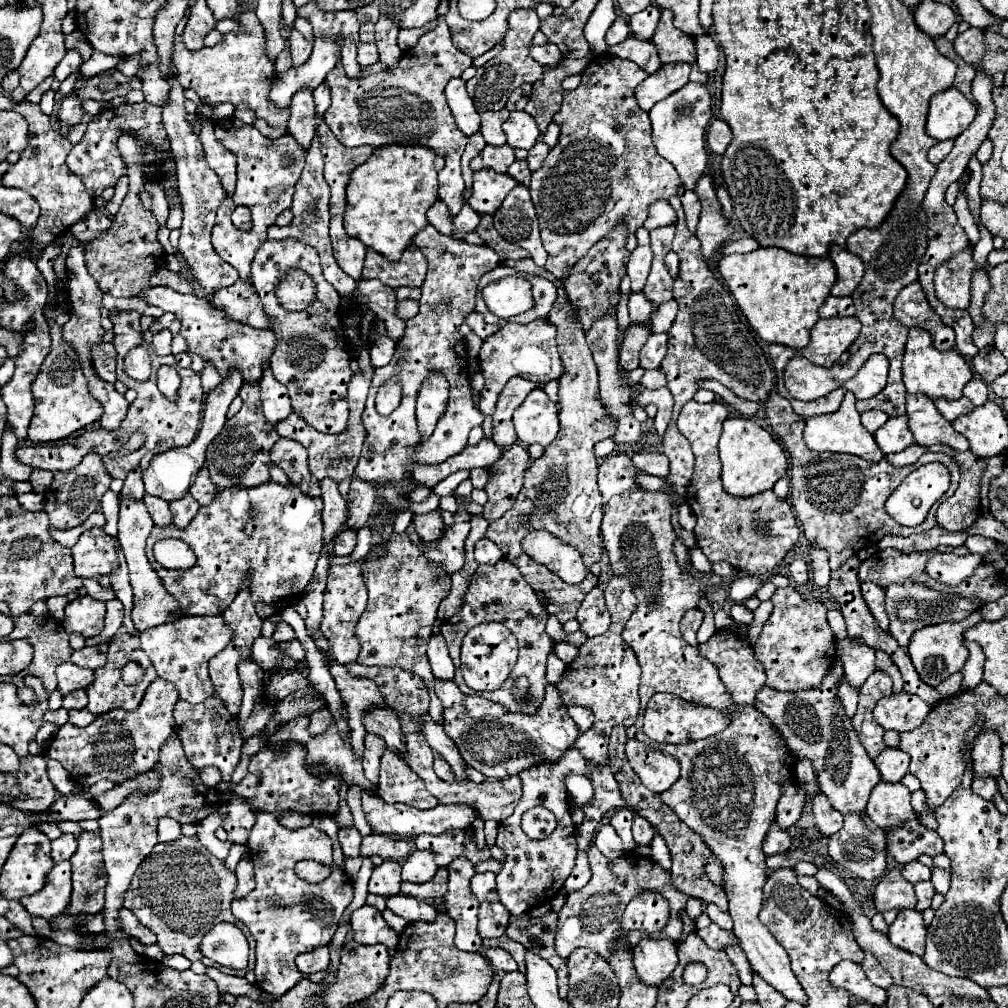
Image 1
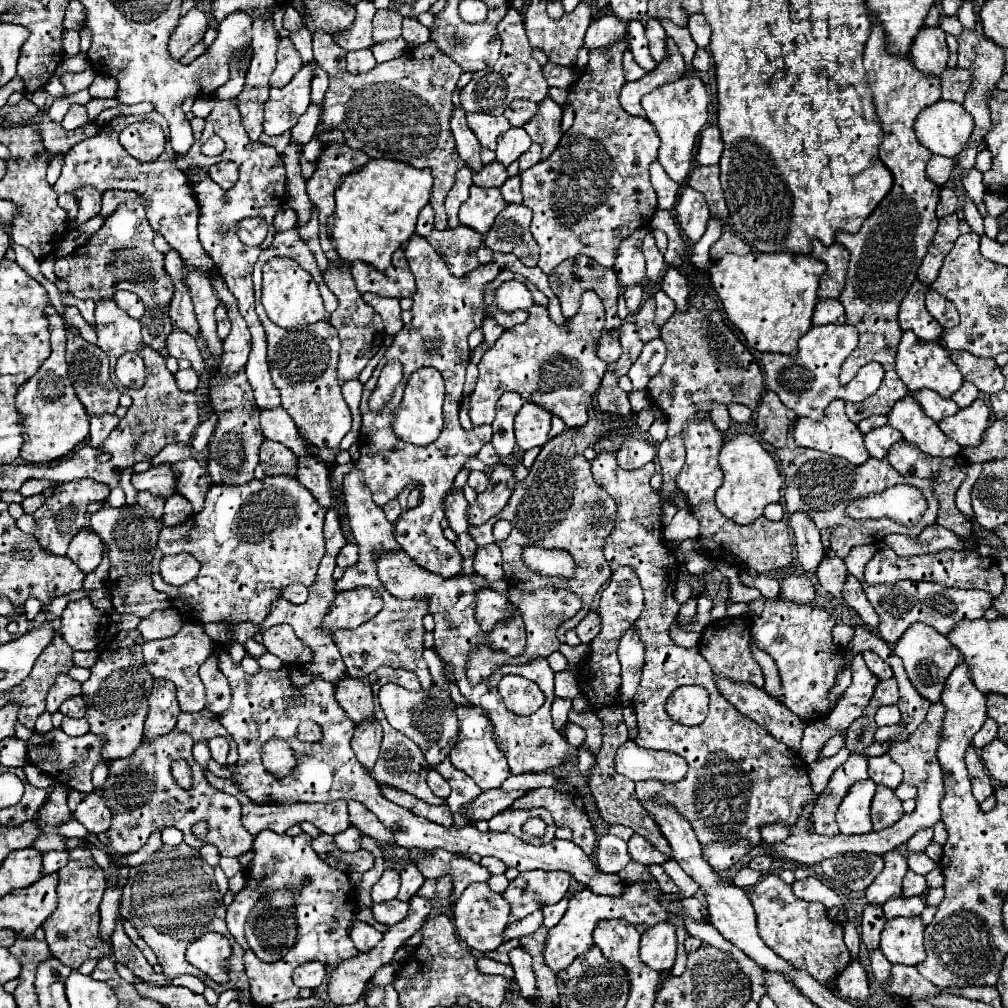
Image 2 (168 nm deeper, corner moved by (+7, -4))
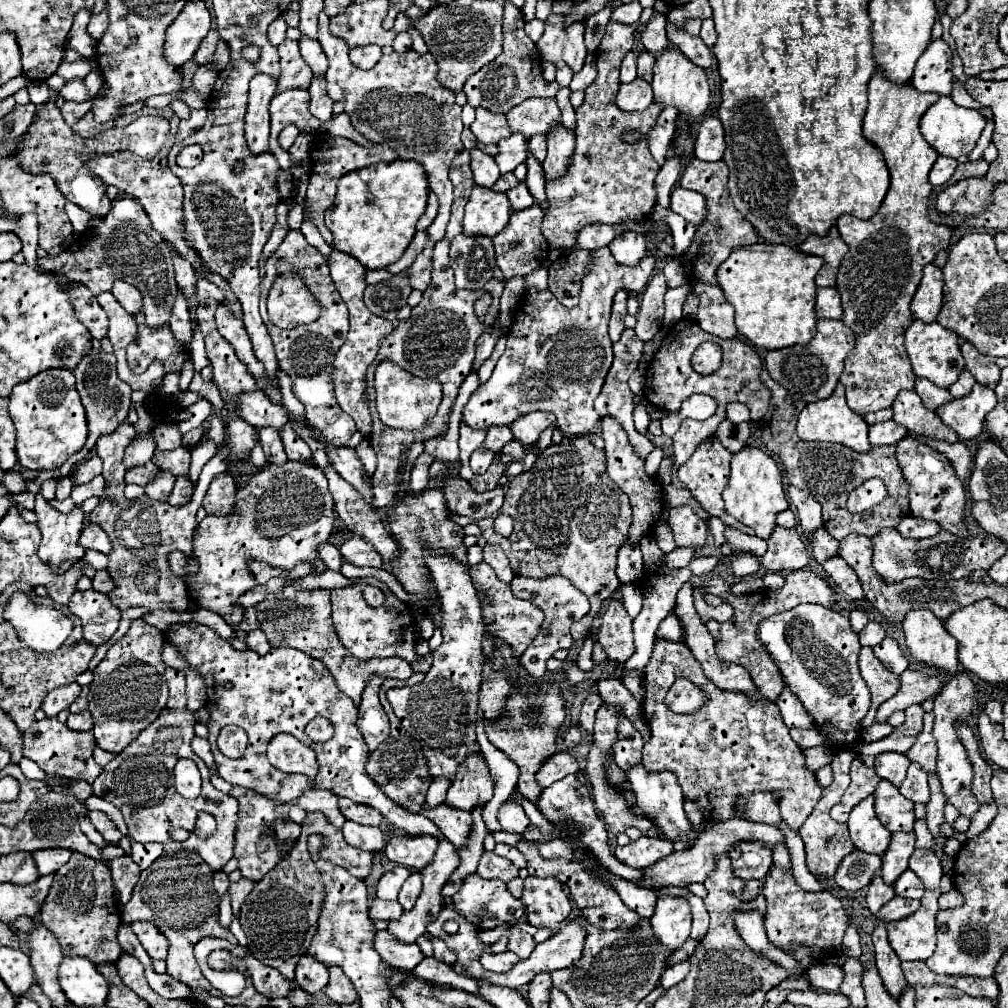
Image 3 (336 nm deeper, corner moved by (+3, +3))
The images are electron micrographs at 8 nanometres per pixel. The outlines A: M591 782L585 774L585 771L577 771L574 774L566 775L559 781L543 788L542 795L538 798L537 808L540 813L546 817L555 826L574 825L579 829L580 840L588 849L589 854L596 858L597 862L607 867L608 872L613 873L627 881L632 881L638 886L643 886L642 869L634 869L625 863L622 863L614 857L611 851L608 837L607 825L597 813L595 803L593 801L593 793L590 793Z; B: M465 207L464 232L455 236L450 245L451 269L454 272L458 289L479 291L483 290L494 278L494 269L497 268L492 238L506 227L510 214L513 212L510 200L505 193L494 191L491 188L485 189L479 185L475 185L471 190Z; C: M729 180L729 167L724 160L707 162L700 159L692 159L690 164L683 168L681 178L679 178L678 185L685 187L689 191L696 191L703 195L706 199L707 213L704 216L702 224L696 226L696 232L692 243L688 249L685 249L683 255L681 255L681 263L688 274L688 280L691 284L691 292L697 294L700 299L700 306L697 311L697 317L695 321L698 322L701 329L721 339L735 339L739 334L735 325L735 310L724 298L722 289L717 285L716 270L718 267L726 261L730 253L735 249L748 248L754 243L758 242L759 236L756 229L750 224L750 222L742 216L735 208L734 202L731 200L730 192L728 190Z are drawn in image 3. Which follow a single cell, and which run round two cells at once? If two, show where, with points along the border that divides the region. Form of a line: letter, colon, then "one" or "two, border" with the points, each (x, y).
A: one
B: two, border (463, 232), (470, 236), (484, 235), (491, 238)
C: two, border (690, 281), (696, 278), (710, 284), (716, 284)

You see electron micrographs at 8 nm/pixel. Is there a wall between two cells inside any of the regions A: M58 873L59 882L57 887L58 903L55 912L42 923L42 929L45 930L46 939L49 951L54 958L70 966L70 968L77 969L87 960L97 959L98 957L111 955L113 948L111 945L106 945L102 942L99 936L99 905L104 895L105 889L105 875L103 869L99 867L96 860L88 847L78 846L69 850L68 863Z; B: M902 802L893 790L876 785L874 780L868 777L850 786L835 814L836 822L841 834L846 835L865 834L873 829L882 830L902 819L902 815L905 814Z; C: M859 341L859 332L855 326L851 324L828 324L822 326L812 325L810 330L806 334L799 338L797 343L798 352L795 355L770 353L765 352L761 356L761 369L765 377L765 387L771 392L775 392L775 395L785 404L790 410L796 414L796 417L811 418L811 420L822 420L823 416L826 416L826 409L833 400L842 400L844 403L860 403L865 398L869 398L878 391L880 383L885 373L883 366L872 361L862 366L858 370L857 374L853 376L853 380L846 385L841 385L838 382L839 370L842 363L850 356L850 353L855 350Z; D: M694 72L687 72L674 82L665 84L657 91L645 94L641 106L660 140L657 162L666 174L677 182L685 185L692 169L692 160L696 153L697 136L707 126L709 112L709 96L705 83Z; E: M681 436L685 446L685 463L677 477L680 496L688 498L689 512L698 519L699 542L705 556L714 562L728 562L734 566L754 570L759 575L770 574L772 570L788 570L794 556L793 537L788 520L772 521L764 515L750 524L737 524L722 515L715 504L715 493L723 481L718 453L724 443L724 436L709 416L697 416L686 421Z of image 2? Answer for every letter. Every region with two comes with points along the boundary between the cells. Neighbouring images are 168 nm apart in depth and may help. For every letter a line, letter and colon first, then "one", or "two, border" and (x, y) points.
A: one
B: two, border (877, 785), (869, 809), (869, 817), (873, 828)
C: one
D: one
E: one

